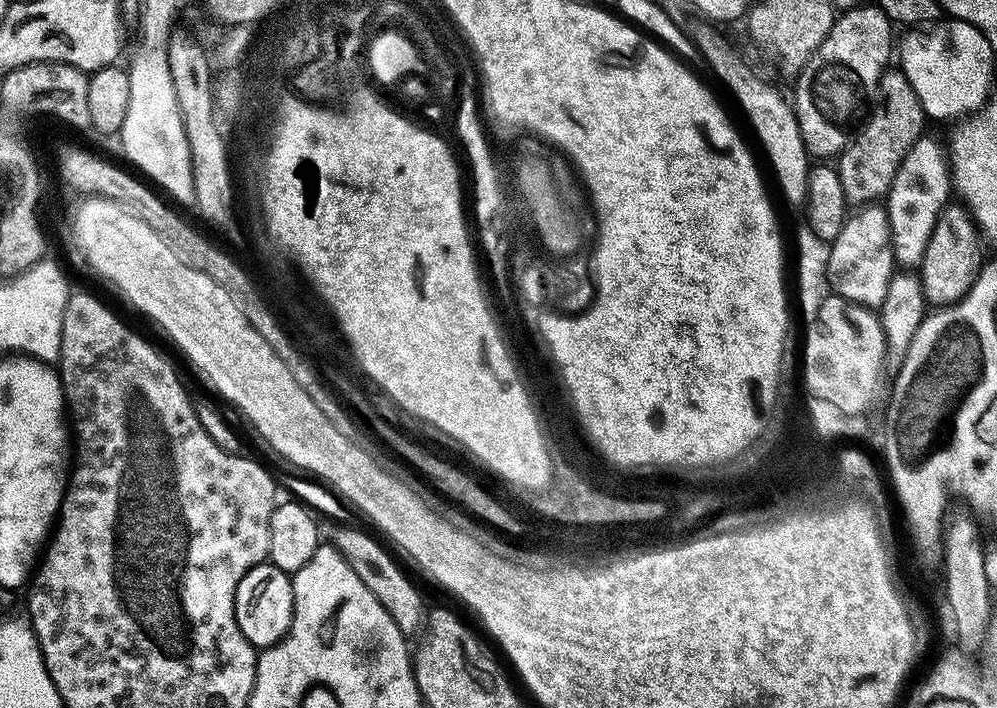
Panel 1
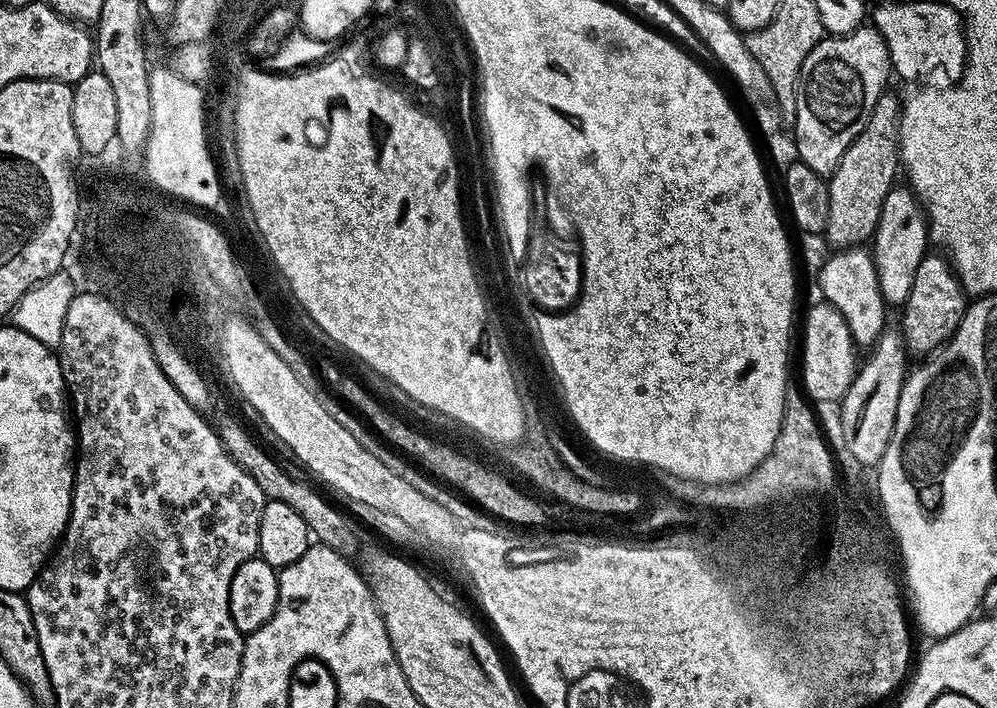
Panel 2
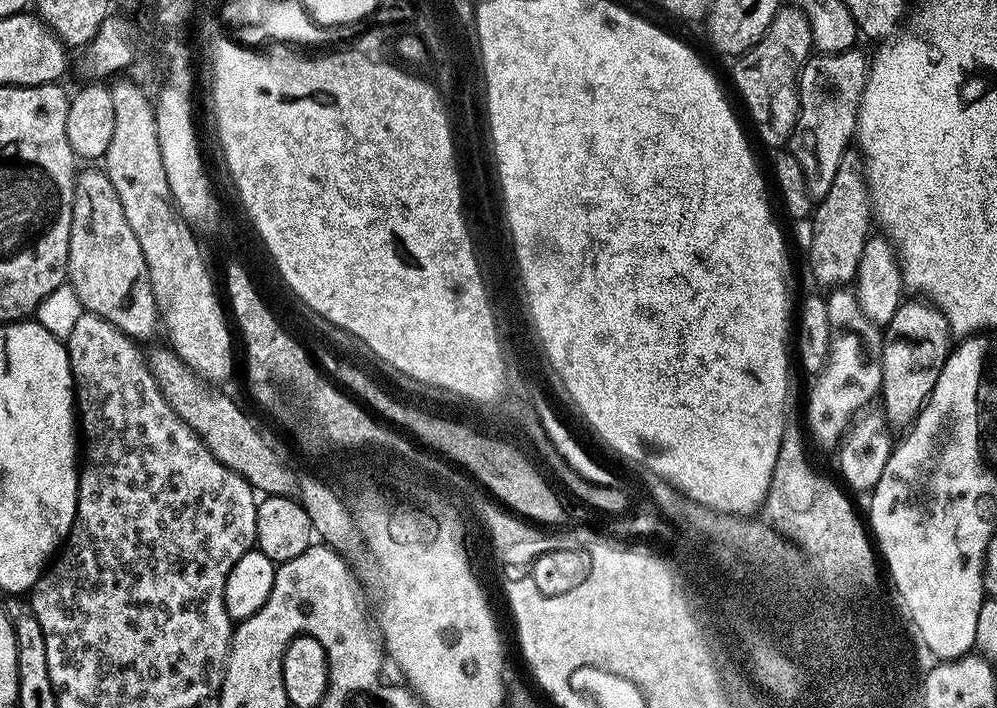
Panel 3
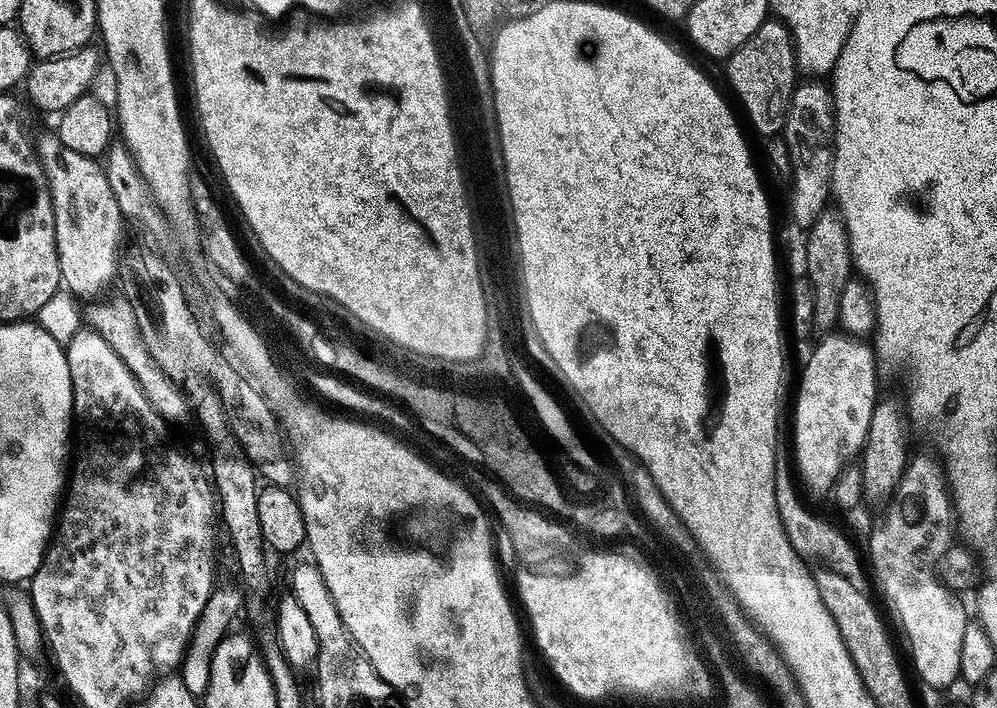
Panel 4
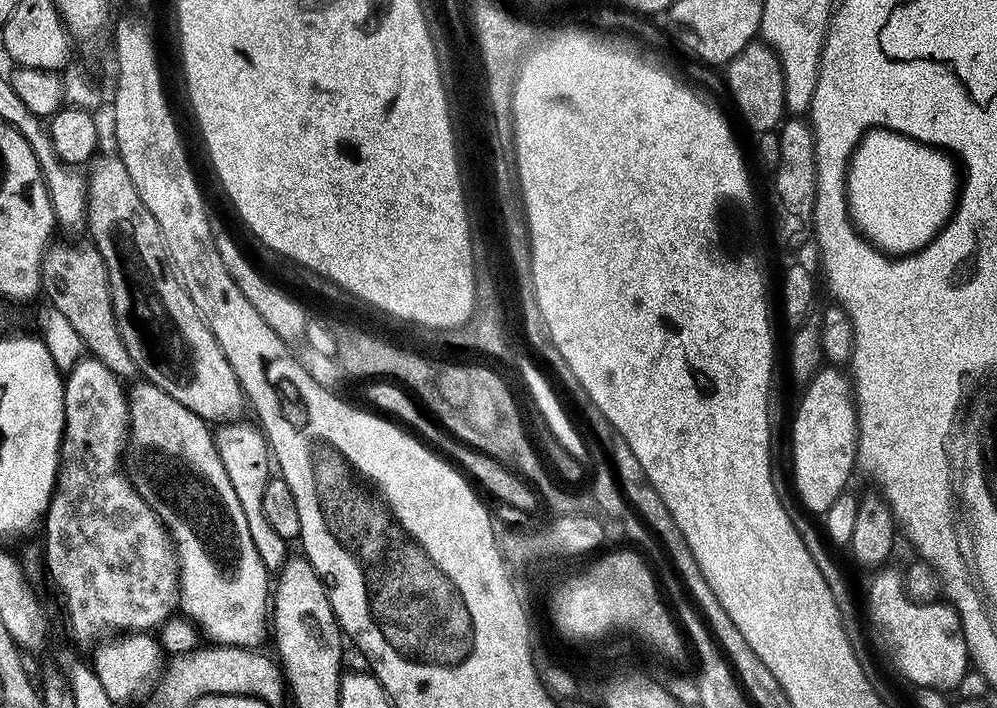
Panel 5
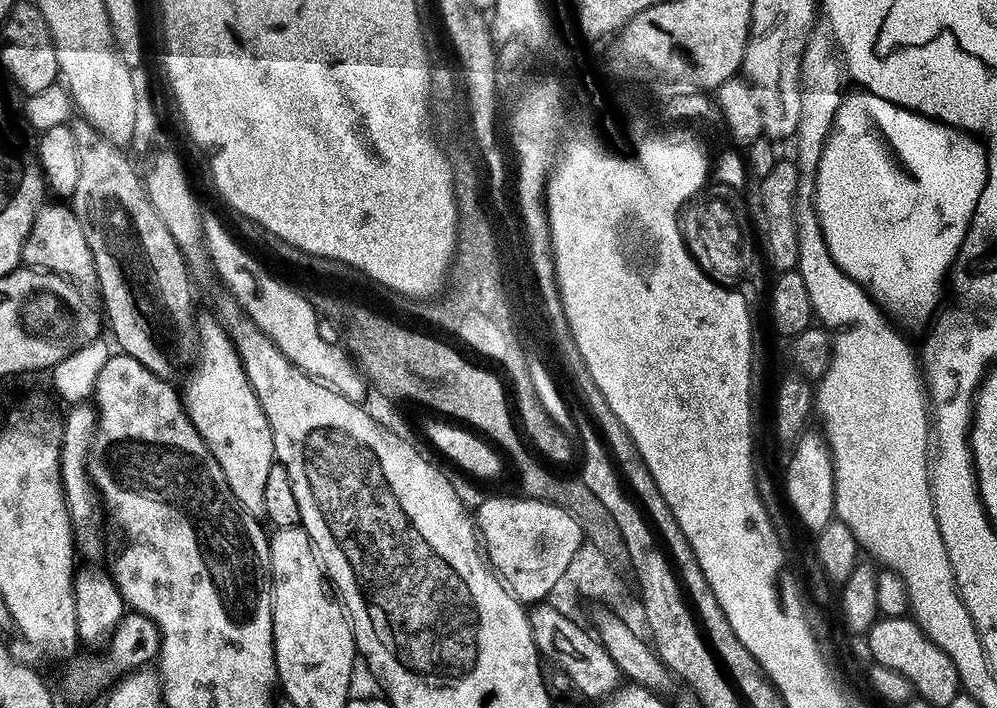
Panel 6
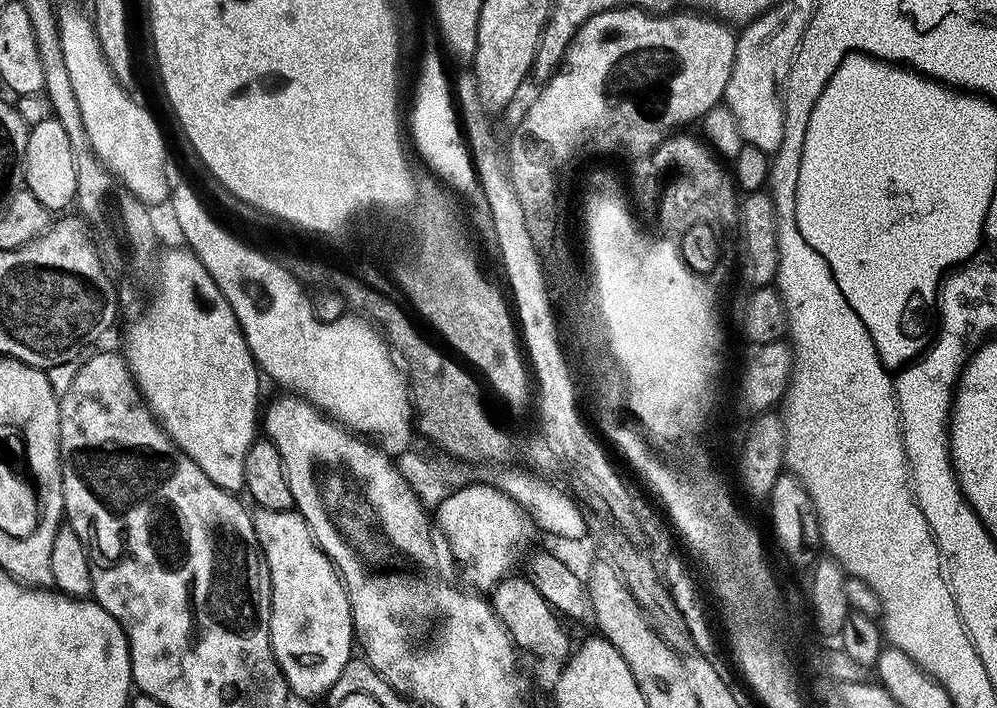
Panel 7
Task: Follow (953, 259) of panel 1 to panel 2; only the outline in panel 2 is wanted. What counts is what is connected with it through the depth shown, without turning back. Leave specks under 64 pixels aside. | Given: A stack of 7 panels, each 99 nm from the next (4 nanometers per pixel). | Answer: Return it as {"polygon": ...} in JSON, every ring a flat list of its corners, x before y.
{"polygon":[[925,255,924,261,914,273,914,286,910,286,908,299,902,305,904,311,904,332,902,340,907,351,932,354,956,332,960,319,964,316,966,293,960,287,956,273,943,255]]}

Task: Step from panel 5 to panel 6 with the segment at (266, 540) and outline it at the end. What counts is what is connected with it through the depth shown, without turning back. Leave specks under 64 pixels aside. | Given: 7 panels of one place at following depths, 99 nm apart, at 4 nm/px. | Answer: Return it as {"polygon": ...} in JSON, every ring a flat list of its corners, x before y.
{"polygon":[[207,314,195,321,194,331,198,341,198,360,200,364,191,365,192,373,184,384,182,390,182,405,188,414,190,422,196,428,204,445,208,448,209,457,214,461,223,483,226,485,231,497,250,515,260,518,264,516,264,490,266,486,266,474,272,469,276,451,272,441,270,422,250,386,250,382,244,373,244,367,240,362,240,355,232,345,232,340,222,330,222,326,216,321,215,315]]}

